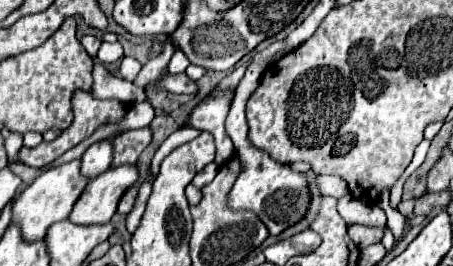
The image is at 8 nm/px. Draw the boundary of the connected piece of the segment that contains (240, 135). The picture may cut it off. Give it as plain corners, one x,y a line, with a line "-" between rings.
278,41
278,43
272,43
270,47
266,47
264,51
256,53
252,57
252,61
246,67
246,73
244,73
242,81
236,87
234,101
232,101
228,119
226,119
226,133
230,135
230,139
232,139
234,147
236,147
236,153
240,153
240,161
242,161
242,167
244,167
244,171
238,175
232,191
228,193
228,205
232,209
252,209
264,221
264,225
268,227
268,231
272,235
280,235
284,229
296,225
306,215
308,203
310,203
308,179
304,177
304,173
294,171
288,165
274,161
266,151
260,151
260,149
252,147
252,143
248,139
248,123
246,123
246,117
244,117
244,107
246,107
248,97
258,87
260,75
264,73
268,63
278,53
282,53
284,49
286,49
284,41

